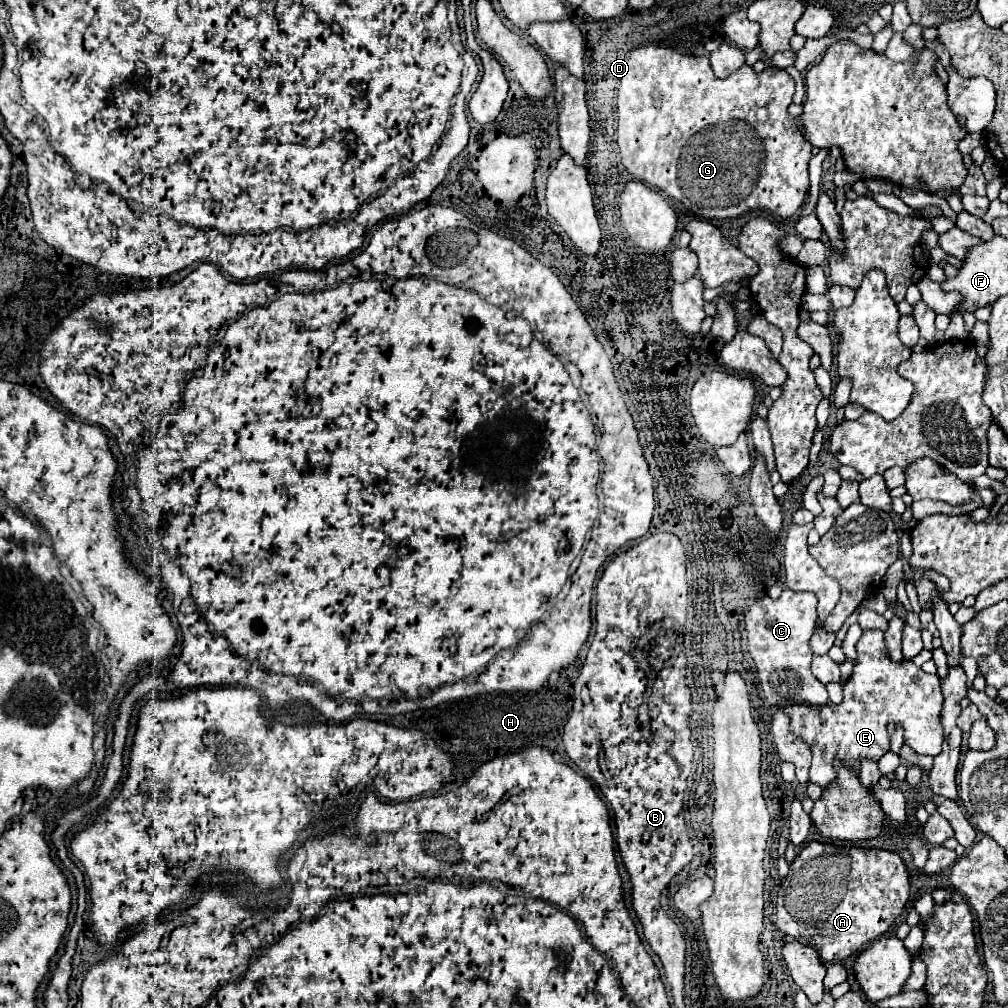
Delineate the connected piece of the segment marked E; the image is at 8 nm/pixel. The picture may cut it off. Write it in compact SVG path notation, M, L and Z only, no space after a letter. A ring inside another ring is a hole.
M882 630L864 632L856 644L856 652L858 658L854 662L852 676L844 684L844 700L840 704L828 704L820 708L820 712L808 704L784 706L784 712L790 718L790 730L812 750L810 782L820 788L828 788L836 780L834 760L840 760L860 772L864 758L878 760L889 751L887 725L890 722L902 724L904 744L914 752L928 756L940 754L940 708L944 700L940 692L940 678L936 674L926 674L912 660L892 662L892 658L888 658Z

